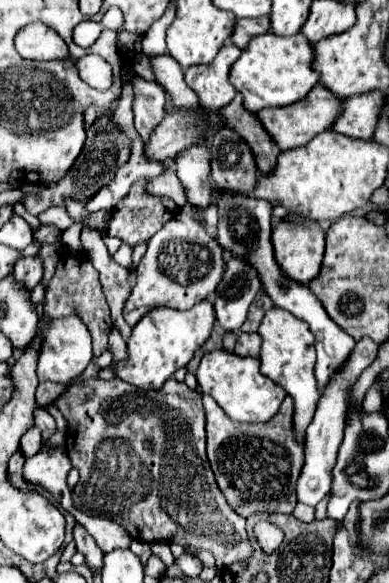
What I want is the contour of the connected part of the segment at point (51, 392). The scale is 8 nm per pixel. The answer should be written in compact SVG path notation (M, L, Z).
M52 382L40 383L35 393L35 400L39 405L44 407L50 405L69 385L71 383L68 385L60 385Z

